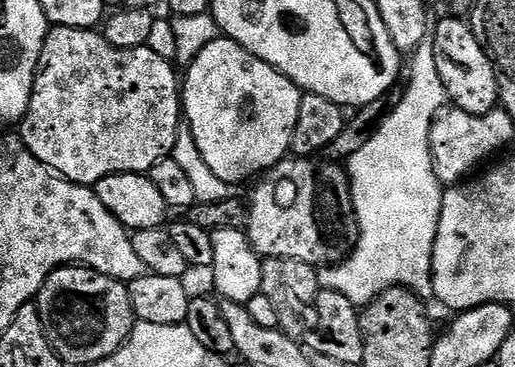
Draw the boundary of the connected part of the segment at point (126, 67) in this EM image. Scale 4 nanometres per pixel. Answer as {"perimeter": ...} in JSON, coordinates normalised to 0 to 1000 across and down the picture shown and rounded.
{"perimeter":[[[101,71],[93,84],[78,161],[70,177],[70,215],[62,232],[58,283],[35,335],[35,371],[47,384],[52,409],[80,447],[91,452],[101,471],[115,474],[118,485],[128,485],[136,496],[150,496],[153,507],[184,510],[190,490],[216,474],[285,474],[289,458],[307,436],[332,422],[342,360],[353,341],[353,223],[346,202],[342,213],[340,185],[344,188],[328,161],[307,153],[307,142],[299,142],[287,123],[268,131],[221,131],[221,120],[208,114],[200,90],[186,82]]]}

